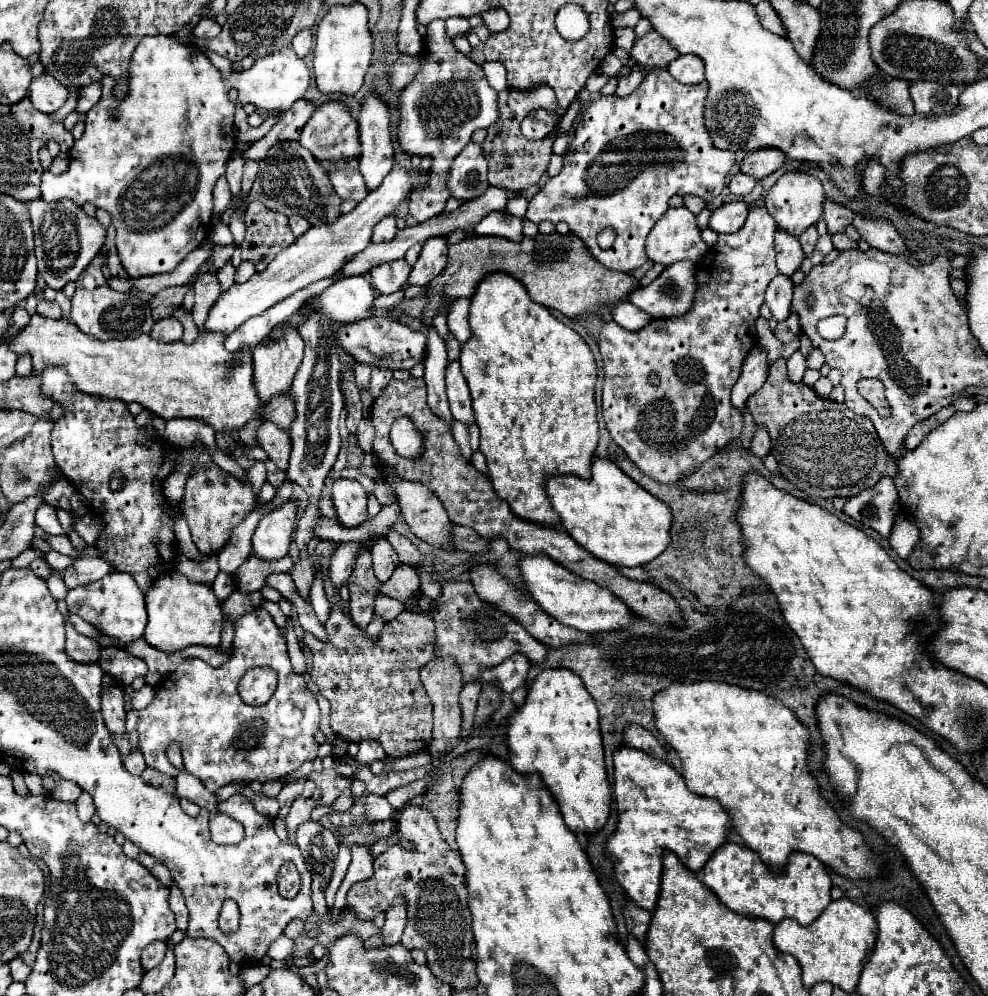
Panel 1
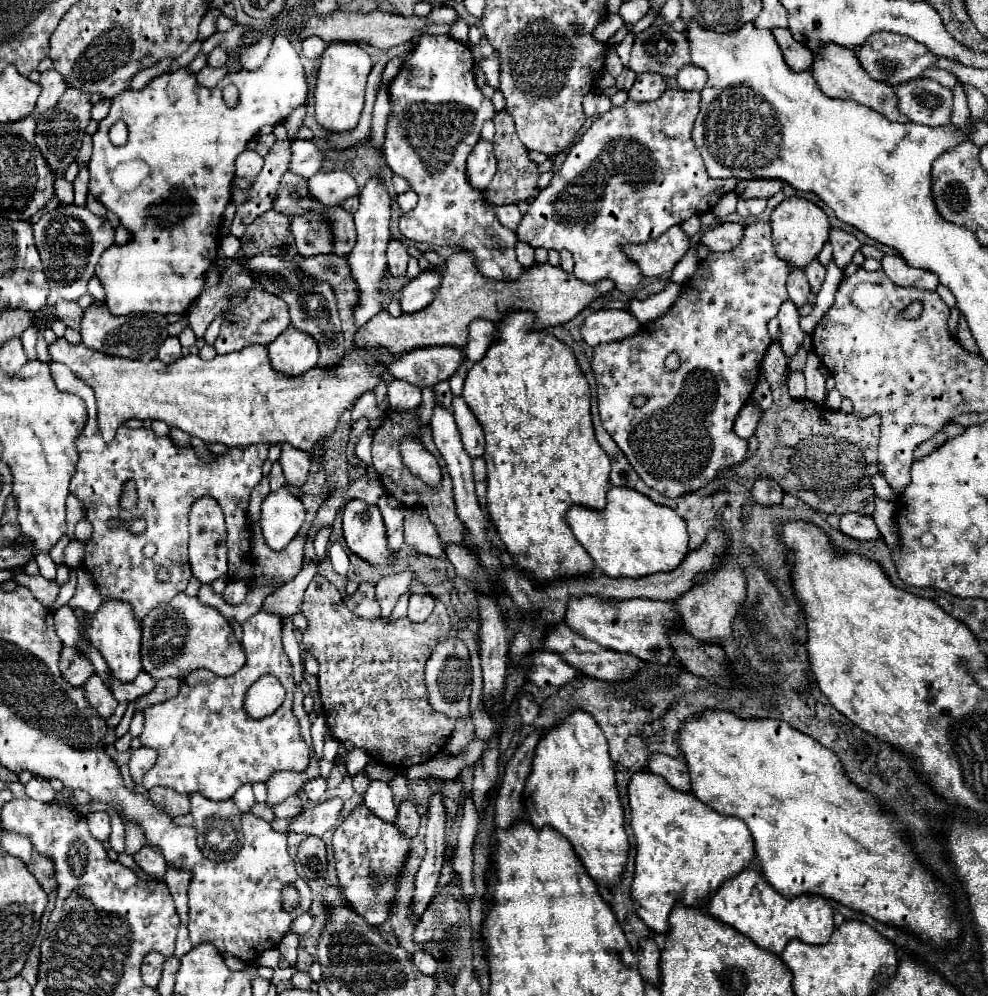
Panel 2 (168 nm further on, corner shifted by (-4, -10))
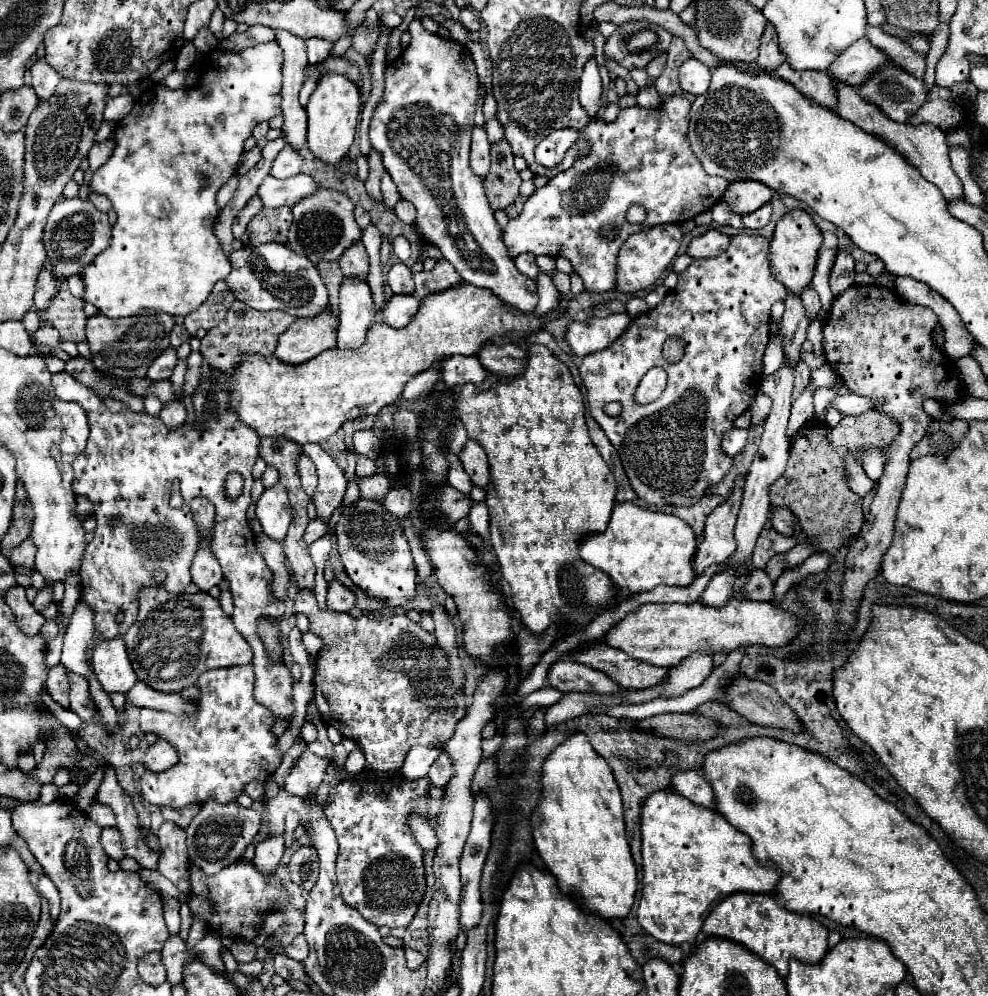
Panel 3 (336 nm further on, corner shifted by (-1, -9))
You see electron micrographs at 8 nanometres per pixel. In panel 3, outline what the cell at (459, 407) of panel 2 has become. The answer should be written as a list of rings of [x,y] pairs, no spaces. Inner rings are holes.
[[[468,439],[460,451],[460,461],[474,485],[484,487],[488,483],[488,459],[482,445],[478,445],[474,439]]]

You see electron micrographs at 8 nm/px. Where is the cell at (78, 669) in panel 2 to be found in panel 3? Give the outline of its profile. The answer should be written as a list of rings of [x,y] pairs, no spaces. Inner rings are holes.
[[[58,663],[50,669],[48,673],[48,681],[46,681],[46,687],[48,687],[48,693],[50,697],[62,705],[62,707],[68,707],[68,693],[70,693],[70,681],[68,681],[68,669]]]

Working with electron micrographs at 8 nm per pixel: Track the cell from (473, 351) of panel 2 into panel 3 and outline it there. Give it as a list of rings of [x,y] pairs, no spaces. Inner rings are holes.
[[[486,343],[478,351],[478,359],[488,371],[494,371],[498,375],[516,375],[522,373],[526,365],[526,351],[518,345],[498,347],[494,343]]]

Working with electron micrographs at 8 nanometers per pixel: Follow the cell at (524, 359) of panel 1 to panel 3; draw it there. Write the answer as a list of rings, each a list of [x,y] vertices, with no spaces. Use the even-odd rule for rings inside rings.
[[[534,343],[528,347],[528,365],[524,369],[524,373],[520,375],[512,375],[512,377],[504,377],[504,375],[494,375],[492,371],[488,371],[488,377],[484,379],[484,383],[480,385],[474,385],[474,383],[466,383],[460,387],[458,391],[458,401],[456,401],[456,409],[458,409],[458,415],[468,431],[468,437],[470,439],[476,439],[486,455],[488,455],[488,463],[490,463],[490,483],[486,485],[486,505],[490,509],[490,545],[496,553],[496,561],[498,561],[498,567],[502,571],[502,577],[508,581],[510,585],[510,591],[512,591],[512,603],[516,607],[516,611],[520,613],[520,619],[522,623],[528,627],[528,629],[534,629],[534,633],[542,633],[546,631],[546,627],[556,621],[556,619],[564,619],[568,623],[572,623],[572,627],[568,629],[570,633],[572,631],[578,631],[580,627],[584,627],[588,621],[594,619],[594,615],[590,613],[582,613],[582,611],[592,611],[594,607],[606,607],[606,605],[614,605],[614,593],[616,593],[616,587],[612,585],[610,577],[606,573],[602,573],[600,569],[584,563],[580,557],[578,557],[578,539],[586,533],[596,533],[596,531],[604,531],[608,521],[610,521],[610,511],[614,507],[614,495],[616,495],[616,481],[614,481],[614,475],[610,471],[610,467],[604,463],[602,455],[598,453],[598,449],[594,447],[594,443],[590,441],[590,435],[588,435],[588,429],[586,429],[586,421],[584,421],[584,399],[582,399],[582,393],[578,389],[578,385],[574,383],[568,367],[544,345],[540,343]]]

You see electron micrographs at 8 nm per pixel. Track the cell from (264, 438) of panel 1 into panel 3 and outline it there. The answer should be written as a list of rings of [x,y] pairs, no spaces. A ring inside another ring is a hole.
[[[300,453],[300,455],[298,455],[298,475],[300,475],[302,489],[306,491],[306,495],[312,495],[312,493],[316,491],[318,477],[316,477],[314,463],[310,463],[308,455],[304,455],[304,453]]]

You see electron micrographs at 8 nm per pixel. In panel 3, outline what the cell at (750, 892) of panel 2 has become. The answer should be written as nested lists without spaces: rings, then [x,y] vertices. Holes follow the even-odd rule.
[[[730,893],[706,917],[702,931],[706,935],[738,941],[746,949],[754,951],[762,961],[776,967],[782,977],[788,973],[790,957],[812,963],[820,961],[828,951],[828,929],[812,915],[782,909],[770,893]]]

